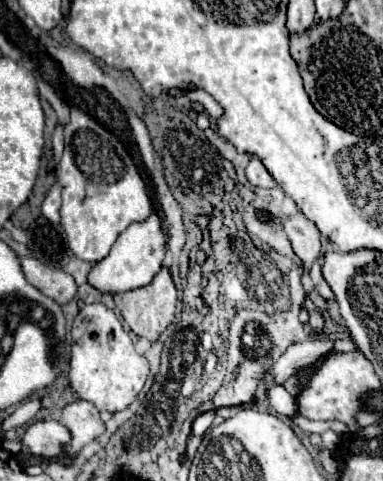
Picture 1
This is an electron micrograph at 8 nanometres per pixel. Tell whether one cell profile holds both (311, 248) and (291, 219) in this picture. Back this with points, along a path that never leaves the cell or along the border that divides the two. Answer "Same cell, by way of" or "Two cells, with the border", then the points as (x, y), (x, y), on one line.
Same cell, by way of (308, 234)

